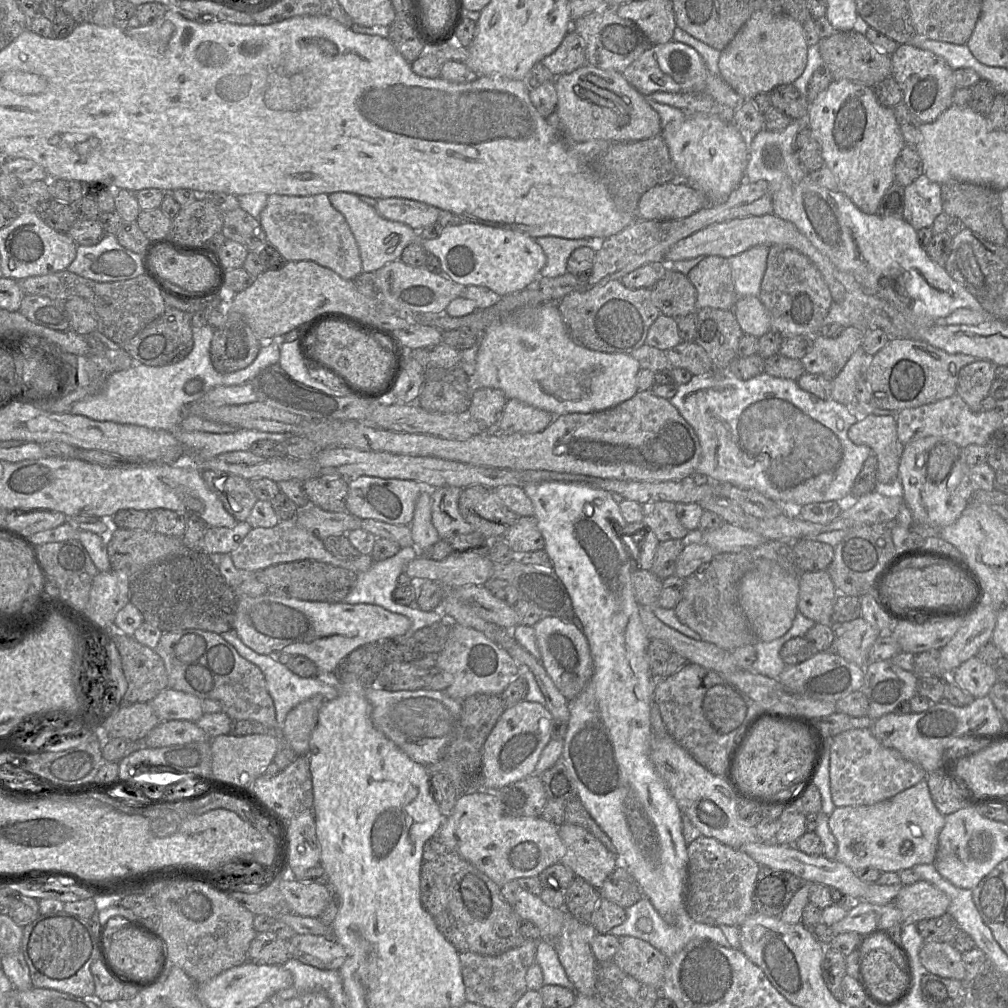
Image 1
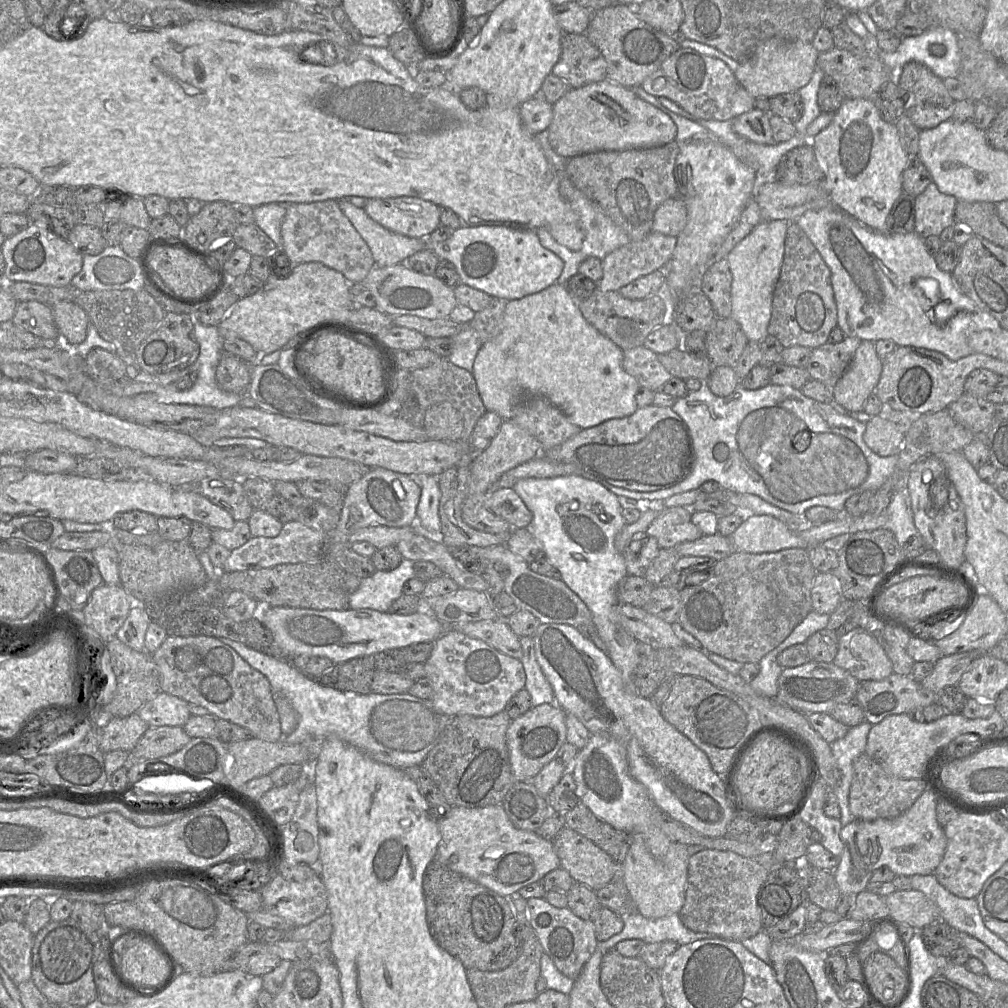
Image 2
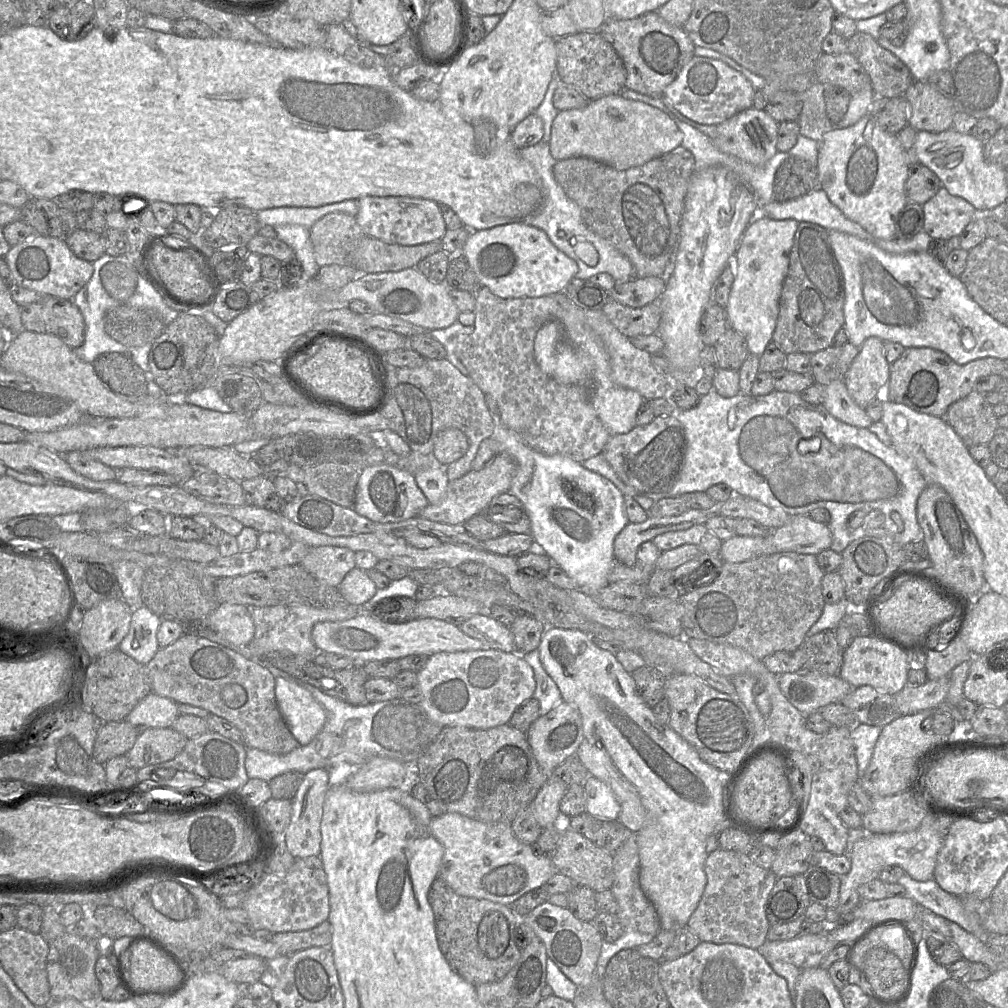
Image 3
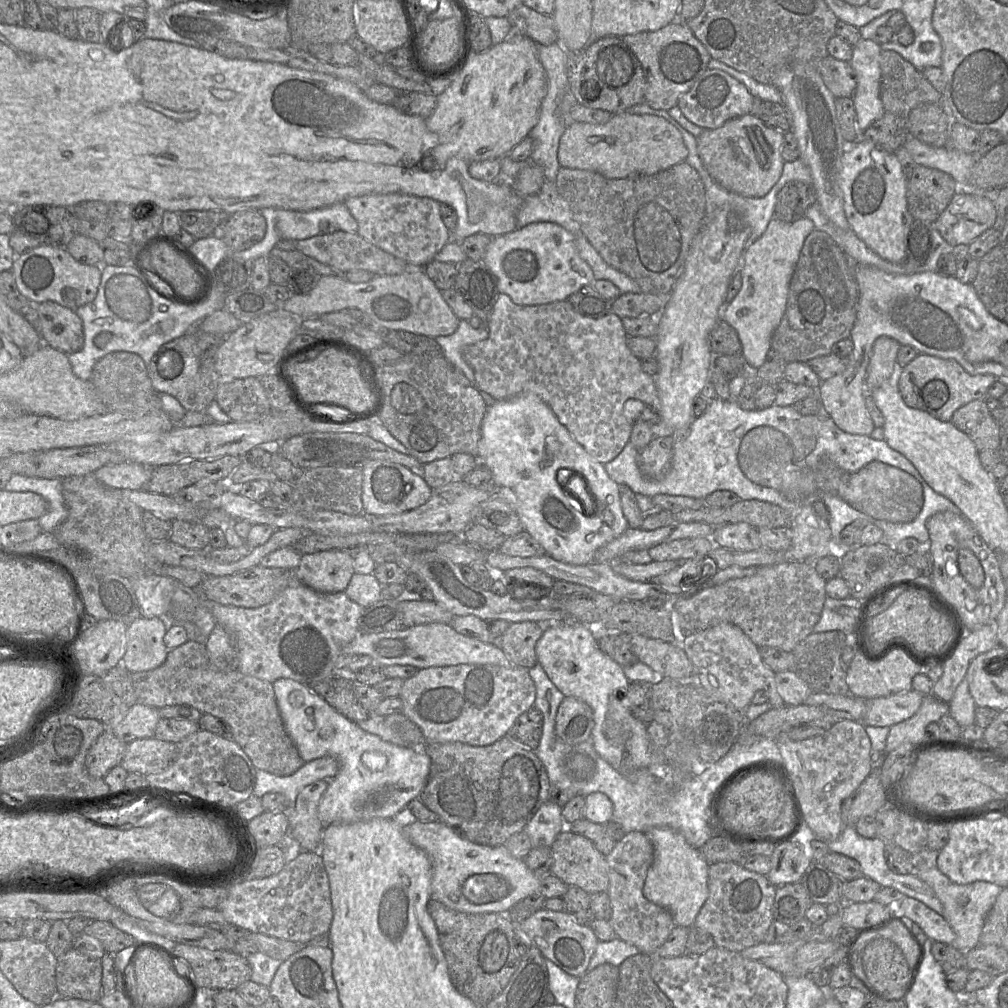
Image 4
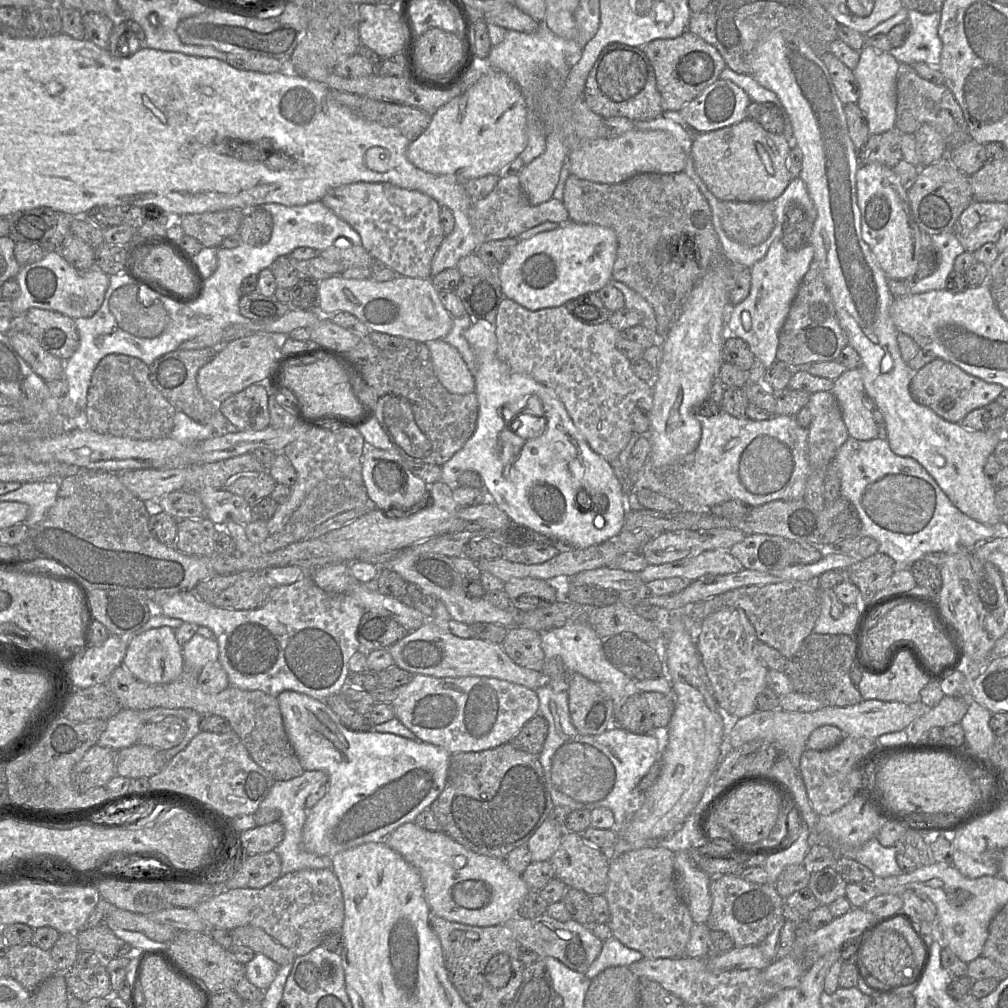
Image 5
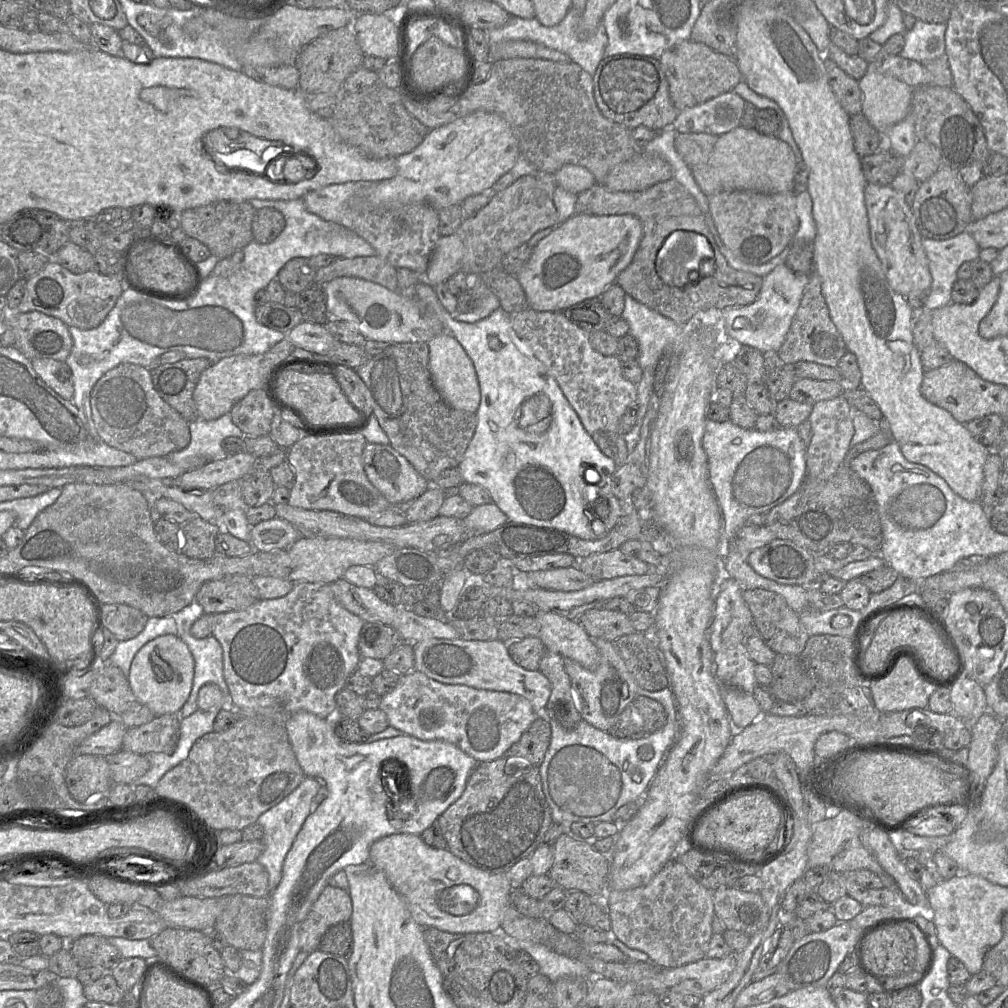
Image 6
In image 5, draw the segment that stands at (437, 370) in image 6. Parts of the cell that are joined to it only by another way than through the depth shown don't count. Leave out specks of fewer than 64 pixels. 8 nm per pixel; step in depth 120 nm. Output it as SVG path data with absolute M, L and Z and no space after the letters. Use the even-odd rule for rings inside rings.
M443 339L425 342L440 383L451 393L469 394L475 392L475 378L459 351Z

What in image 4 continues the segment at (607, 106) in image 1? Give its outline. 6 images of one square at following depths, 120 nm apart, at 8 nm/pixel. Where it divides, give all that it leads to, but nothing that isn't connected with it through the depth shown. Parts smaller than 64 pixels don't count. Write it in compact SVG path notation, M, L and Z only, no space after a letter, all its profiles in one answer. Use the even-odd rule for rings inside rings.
M627 111L613 114L605 124L567 124L558 148L562 167L590 170L609 179L655 174L686 161L687 157L683 137L673 124L657 115L636 115Z

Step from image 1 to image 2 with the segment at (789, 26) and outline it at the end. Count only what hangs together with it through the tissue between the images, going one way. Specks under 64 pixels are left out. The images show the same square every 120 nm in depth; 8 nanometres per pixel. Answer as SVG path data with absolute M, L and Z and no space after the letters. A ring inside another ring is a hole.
M769 39L756 47L751 57L739 63L733 71L738 82L753 97L772 98L776 95L795 92L811 79L819 52L811 43Z

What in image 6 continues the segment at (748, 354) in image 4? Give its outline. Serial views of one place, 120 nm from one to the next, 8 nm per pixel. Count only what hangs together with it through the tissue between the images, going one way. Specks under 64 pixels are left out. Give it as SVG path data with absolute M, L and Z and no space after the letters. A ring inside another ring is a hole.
M785 263L777 265L762 278L762 287L756 300L744 307L723 311L723 319L728 335L762 353L778 352L790 329L799 308L809 275L793 272Z

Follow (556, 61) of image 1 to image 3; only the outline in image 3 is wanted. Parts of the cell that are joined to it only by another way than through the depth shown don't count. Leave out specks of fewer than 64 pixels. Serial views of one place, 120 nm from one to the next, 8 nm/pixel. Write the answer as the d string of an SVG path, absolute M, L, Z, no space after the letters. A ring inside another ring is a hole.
M578 31L556 40L557 69L562 82L574 87L589 100L621 93L625 88L626 69L613 46L599 32Z

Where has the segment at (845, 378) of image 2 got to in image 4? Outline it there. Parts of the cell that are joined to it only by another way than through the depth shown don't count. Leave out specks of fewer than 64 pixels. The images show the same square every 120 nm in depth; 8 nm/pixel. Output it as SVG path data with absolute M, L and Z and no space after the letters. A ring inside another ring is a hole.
M881 336L875 340L865 377L867 394L881 386L894 372L898 379L900 370L902 370L896 362L900 347L901 344L898 341L887 336Z

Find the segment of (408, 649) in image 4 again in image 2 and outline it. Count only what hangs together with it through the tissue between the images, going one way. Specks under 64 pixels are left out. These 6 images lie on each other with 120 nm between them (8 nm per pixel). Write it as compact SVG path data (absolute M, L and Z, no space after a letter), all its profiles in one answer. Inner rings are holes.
M288 606L263 607L260 620L287 658L322 656L341 664L348 660L405 648L420 642L435 642L444 633L442 623L429 611L399 615L374 609L315 610Z

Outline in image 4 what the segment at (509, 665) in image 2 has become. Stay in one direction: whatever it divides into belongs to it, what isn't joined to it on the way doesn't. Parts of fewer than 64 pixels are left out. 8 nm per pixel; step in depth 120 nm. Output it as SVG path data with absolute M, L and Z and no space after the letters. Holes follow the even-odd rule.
M459 664L419 669L413 677L404 680L399 697L403 704L402 714L419 728L426 744L461 742L472 746L486 746L506 736L515 720L522 713L534 707L535 695L536 688L527 668L518 666L503 667L491 664Z

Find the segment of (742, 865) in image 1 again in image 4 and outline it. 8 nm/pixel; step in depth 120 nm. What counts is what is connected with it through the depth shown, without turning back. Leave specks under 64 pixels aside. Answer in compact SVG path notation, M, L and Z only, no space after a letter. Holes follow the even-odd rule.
M734 862L709 864L709 895L701 907L694 927L709 933L717 947L741 952L764 942L764 937L774 921L773 903L776 887L767 876L747 870Z

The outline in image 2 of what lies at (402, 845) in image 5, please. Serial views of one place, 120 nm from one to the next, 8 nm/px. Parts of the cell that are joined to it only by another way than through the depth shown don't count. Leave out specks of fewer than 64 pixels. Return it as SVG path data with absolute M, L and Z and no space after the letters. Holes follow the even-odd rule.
M501 805L453 807L447 818L439 820L439 828L441 840L434 860L507 898L560 868L554 842L516 828Z

